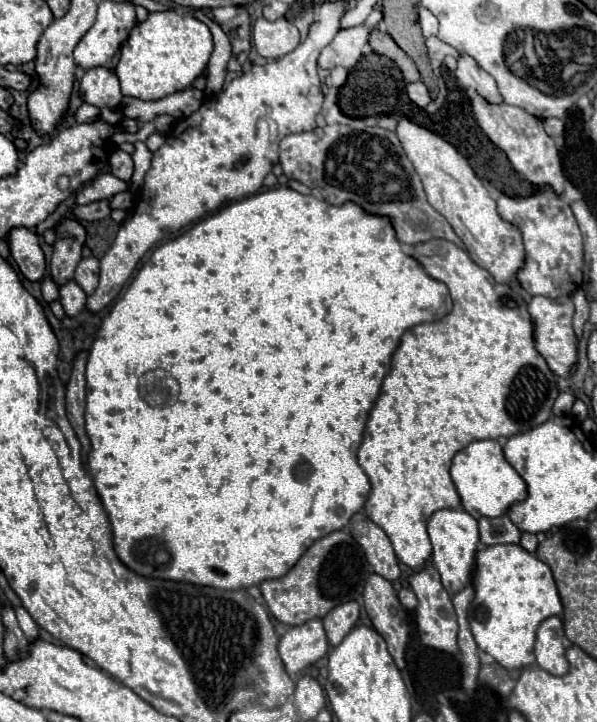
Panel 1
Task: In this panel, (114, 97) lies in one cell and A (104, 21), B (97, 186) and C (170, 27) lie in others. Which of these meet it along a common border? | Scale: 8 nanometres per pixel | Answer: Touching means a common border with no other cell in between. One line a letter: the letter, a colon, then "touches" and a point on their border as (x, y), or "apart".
A: touches (95, 67)
B: apart
C: touches (119, 83)

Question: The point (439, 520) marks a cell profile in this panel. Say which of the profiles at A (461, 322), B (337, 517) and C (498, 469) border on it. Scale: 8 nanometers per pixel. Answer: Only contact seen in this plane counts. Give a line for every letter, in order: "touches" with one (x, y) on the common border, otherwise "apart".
A: touches (427, 529)
B: apart
C: touches (468, 513)

